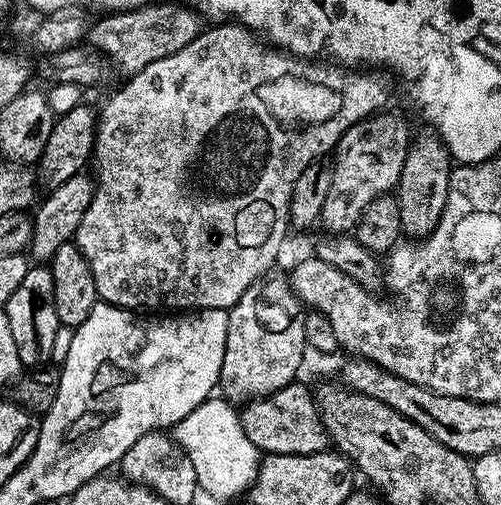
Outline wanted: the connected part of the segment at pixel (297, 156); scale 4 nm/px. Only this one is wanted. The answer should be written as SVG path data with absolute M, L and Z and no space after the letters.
M215 23L210 27L204 28L196 37L191 40L185 47L181 47L181 51L173 51L173 55L165 55L165 59L157 59L157 63L149 63L141 71L130 74L126 78L127 82L108 99L103 105L103 110L100 108L97 113L95 123L95 144L93 146L93 166L95 165L95 173L93 172L93 184L95 193L91 197L89 203L89 211L83 213L83 218L79 224L79 229L75 232L74 243L82 253L85 259L90 263L90 270L93 271L93 279L97 286L100 300L109 302L110 305L121 306L124 309L140 310L145 307L157 307L165 305L171 309L169 311L198 311L200 309L226 309L232 307L245 295L245 291L250 289L251 285L266 278L272 272L270 270L275 265L275 260L279 257L279 248L283 245L283 240L289 234L289 222L287 220L287 208L291 202L291 192L293 191L293 183L297 179L297 175L301 175L301 171L305 171L305 167L318 162L322 153L330 154L334 150L335 144L341 139L341 135L349 127L353 127L357 122L364 121L366 117L372 116L381 110L384 110L388 105L389 97L389 81L383 76L375 76L371 71L363 71L367 73L357 73L351 71L348 74L338 64L335 65L319 65L318 60L304 59L301 57L292 57L290 53L282 52L270 44L264 43L252 30L246 25L238 23Z

